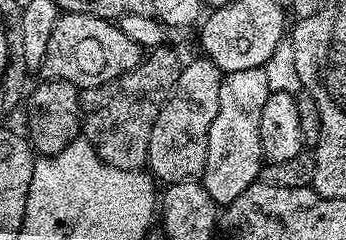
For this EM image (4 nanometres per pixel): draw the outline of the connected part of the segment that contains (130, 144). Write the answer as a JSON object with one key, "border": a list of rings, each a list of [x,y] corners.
{"border":[[[159,48],[144,57],[137,68],[100,86],[86,87],[79,96],[81,134],[88,138],[101,160],[113,168],[143,170],[147,165],[149,136],[159,110],[179,79],[181,61],[168,48]]]}

